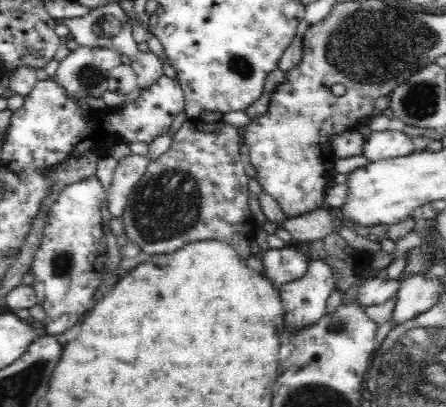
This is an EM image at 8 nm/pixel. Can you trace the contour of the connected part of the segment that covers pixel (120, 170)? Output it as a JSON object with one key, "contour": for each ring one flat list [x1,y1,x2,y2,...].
{"contour":[[132,153,121,160,118,160,115,167,112,182,107,192,108,211,112,218,124,214,124,206,128,202,128,196,136,182,142,178,150,164,150,158,147,155,138,155]]}

